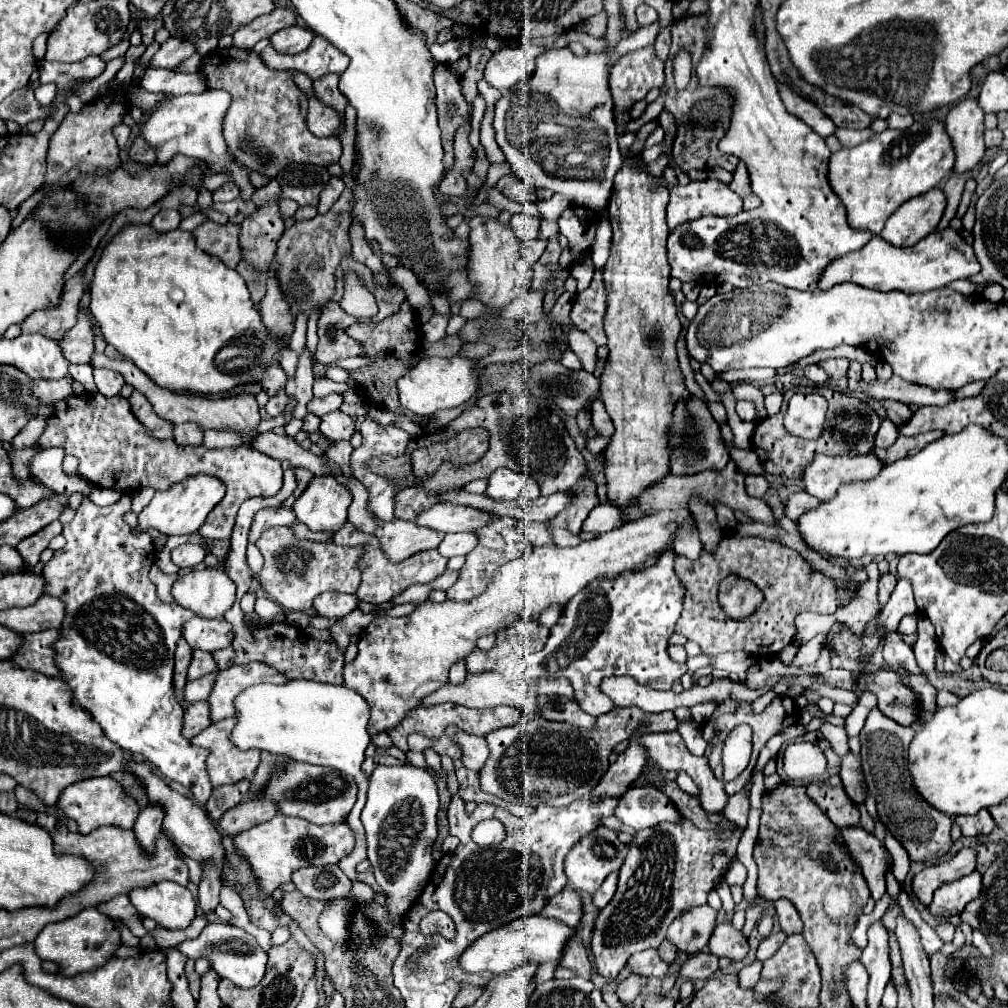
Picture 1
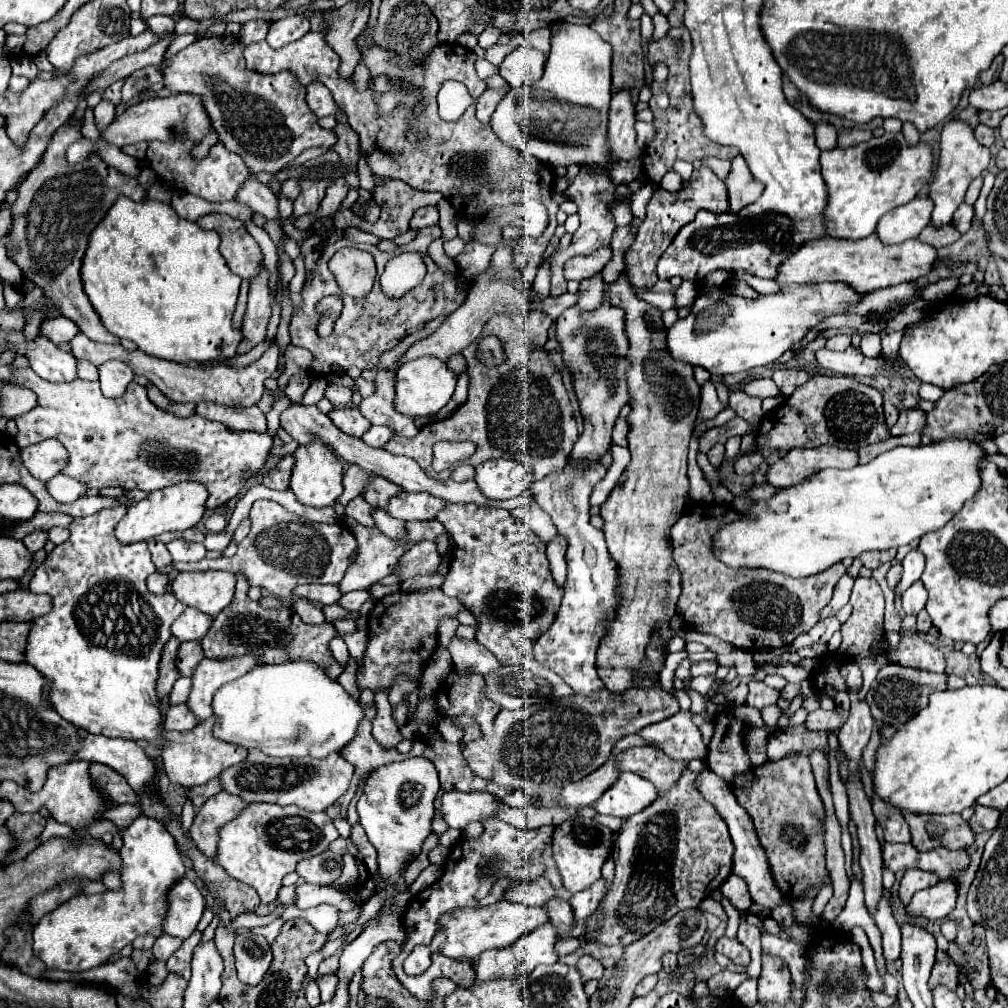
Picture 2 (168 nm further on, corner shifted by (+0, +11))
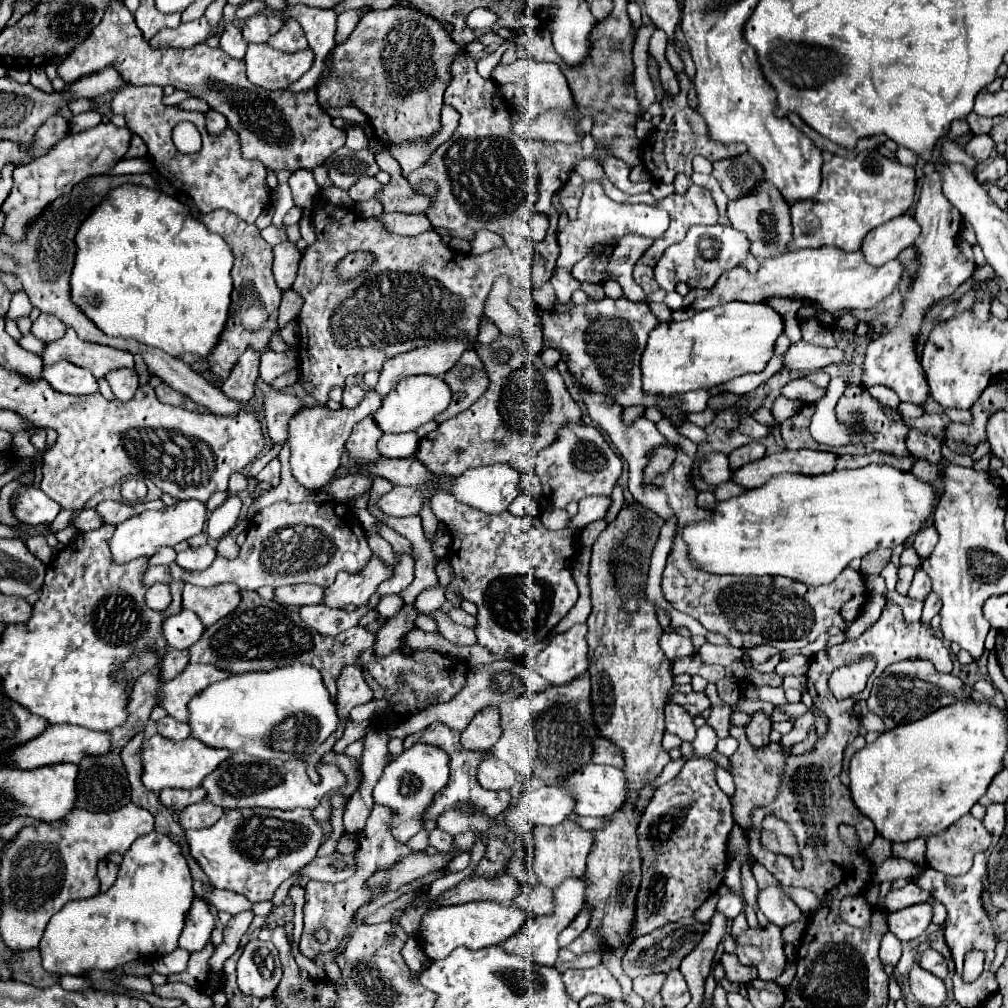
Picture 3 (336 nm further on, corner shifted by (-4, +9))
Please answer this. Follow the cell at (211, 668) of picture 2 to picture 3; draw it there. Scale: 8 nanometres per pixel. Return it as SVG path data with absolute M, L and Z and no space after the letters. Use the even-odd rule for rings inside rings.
M189 664L179 678L173 678L171 682L165 682L161 686L161 706L167 710L169 716L173 716L179 722L189 722L189 708L187 704L203 692L207 686L229 678L231 674L225 670L219 670L211 664Z

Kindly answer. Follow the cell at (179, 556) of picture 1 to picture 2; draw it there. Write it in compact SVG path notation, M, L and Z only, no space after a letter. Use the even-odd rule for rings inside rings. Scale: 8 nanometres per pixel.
M173 540L167 544L173 562L197 562L201 558L205 558L205 546L203 544L195 544L195 542L187 542L187 540Z

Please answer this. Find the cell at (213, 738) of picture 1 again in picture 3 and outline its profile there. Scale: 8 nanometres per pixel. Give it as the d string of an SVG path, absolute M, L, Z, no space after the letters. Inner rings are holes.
M155 734L143 744L143 784L147 790L161 792L163 788L183 788L191 790L201 786L203 778L211 774L221 762L225 762L233 752L223 748L211 748L203 744L199 738L187 738L183 742L175 742Z

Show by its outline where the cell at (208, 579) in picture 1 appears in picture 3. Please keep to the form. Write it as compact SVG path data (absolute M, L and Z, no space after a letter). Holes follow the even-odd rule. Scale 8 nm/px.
M185 584L185 590L183 590L183 608L193 610L205 626L215 624L217 620L233 612L239 600L241 600L241 594L235 584L219 584L211 588Z

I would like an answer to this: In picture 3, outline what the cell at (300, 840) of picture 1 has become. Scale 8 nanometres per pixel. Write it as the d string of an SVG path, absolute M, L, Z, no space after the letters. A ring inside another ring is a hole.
M249 808L227 810L217 824L203 830L187 830L185 836L193 858L201 864L215 888L245 894L251 902L261 902L273 900L277 888L307 864L307 860L315 858L325 830L307 808L289 812Z

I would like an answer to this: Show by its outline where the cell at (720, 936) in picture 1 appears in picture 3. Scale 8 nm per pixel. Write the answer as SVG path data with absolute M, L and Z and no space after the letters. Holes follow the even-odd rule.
M725 952L725 954L721 956L721 964L725 966L725 976L727 976L731 982L745 982L745 984L747 984L747 982L751 982L751 980L757 978L755 968L743 966L735 954L727 954L727 952Z

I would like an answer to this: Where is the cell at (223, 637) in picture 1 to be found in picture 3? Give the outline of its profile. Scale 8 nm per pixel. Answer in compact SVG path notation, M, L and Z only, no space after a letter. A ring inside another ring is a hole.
M183 608L179 614L169 616L165 620L163 632L171 648L183 650L183 648L191 648L203 636L205 626L195 612Z

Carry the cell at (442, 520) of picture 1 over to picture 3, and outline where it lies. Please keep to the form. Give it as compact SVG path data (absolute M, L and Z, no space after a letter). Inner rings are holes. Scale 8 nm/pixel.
M395 486L389 494L385 494L377 506L387 514L387 516L419 516L421 508L423 508L423 492L417 488L403 488L403 486Z

